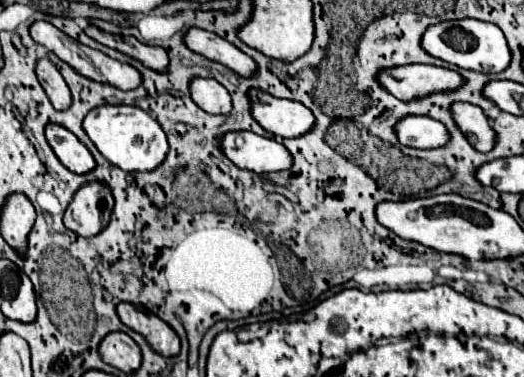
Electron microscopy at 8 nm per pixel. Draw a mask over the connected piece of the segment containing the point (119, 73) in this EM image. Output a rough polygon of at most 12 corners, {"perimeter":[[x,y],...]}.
{"perimeter":[[33,22],[29,34],[79,74],[135,90],[131,64],[77,42],[59,28]]}

